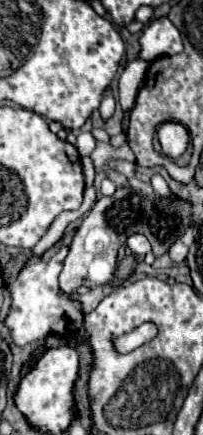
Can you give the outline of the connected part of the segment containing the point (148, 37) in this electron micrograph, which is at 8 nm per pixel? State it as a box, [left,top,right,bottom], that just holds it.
[139,19,183,61]

